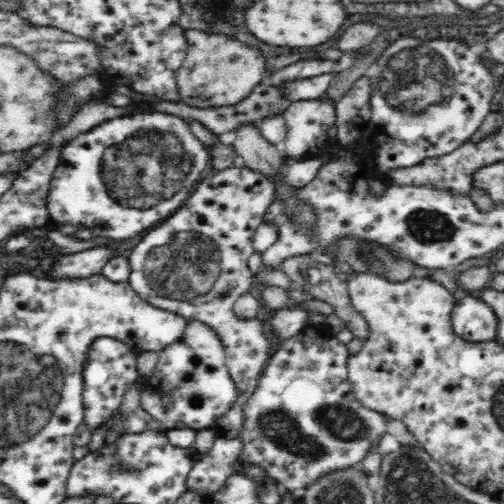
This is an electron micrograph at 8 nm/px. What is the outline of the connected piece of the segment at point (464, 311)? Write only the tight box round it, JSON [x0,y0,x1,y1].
[452,296,498,341]

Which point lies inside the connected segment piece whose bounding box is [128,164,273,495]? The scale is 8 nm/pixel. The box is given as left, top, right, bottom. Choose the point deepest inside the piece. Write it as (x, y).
(195, 264)

